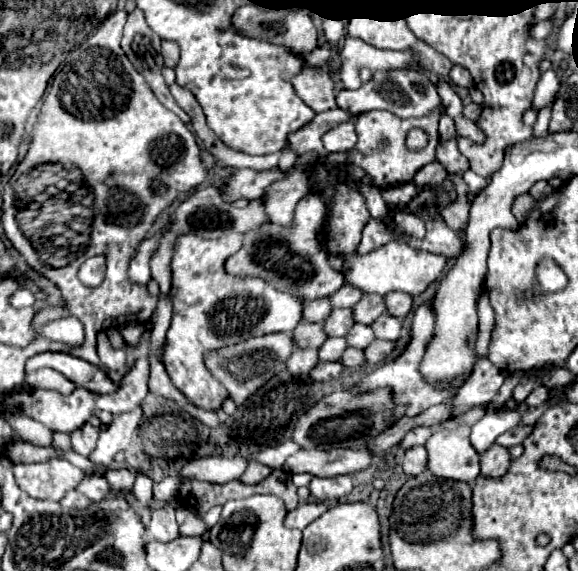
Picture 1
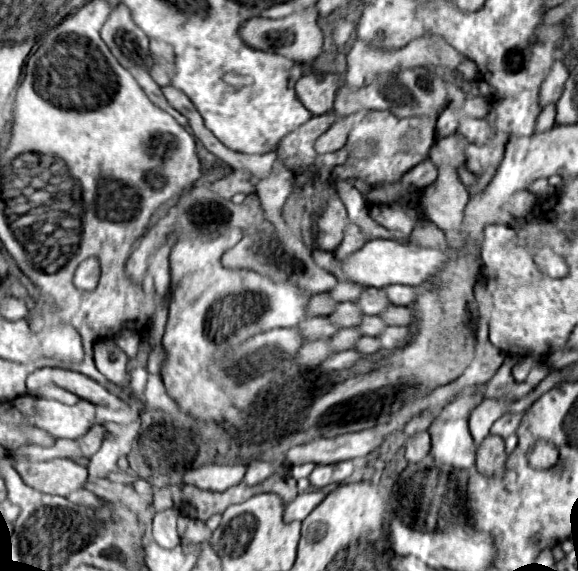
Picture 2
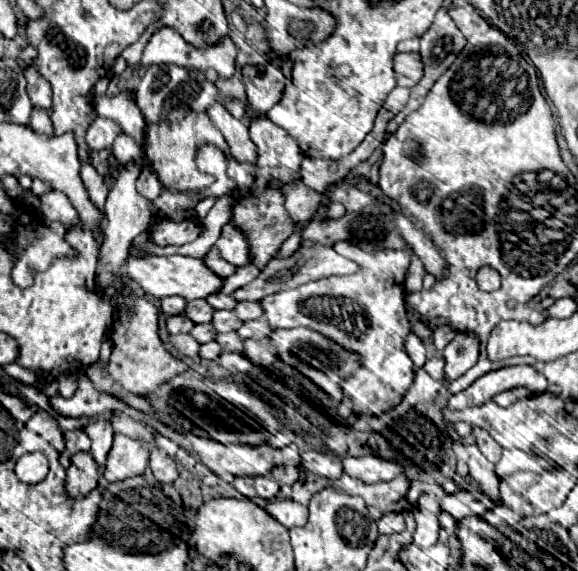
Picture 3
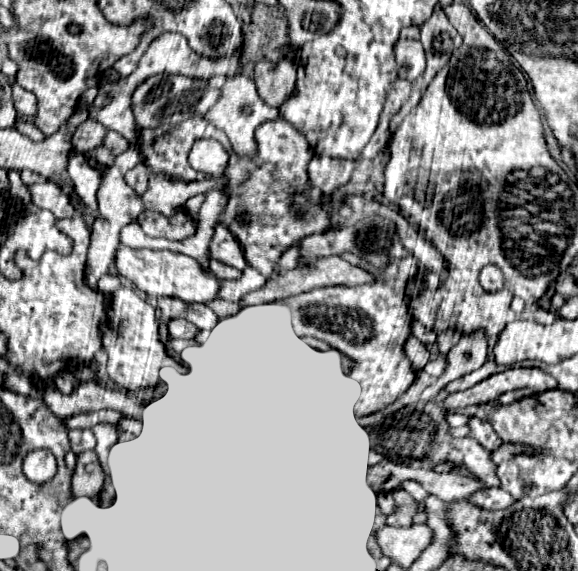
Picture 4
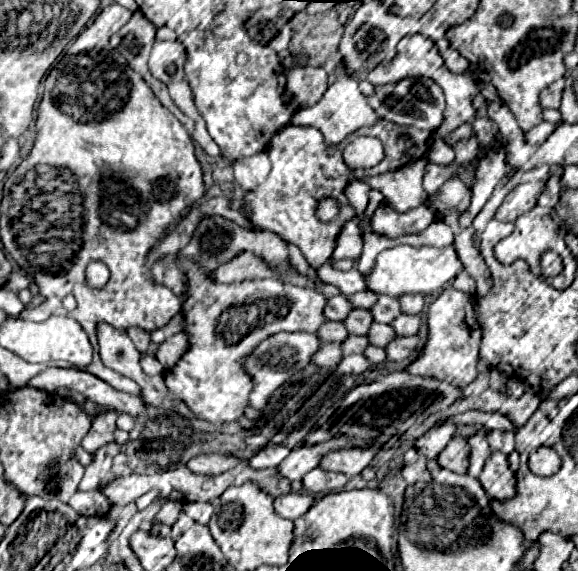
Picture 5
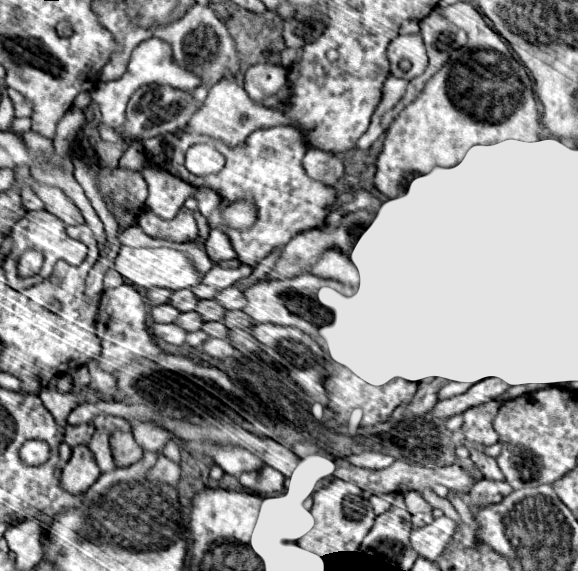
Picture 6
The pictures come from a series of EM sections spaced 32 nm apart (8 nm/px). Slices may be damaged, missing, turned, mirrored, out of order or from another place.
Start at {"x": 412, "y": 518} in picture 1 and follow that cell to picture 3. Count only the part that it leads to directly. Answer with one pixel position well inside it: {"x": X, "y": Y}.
{"x": 139, "y": 538}

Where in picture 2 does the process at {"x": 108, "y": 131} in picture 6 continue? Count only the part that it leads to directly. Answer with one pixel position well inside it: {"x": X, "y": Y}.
{"x": 446, "y": 152}

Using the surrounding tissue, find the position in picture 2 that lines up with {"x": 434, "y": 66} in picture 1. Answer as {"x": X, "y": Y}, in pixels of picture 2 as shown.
{"x": 440, "y": 59}

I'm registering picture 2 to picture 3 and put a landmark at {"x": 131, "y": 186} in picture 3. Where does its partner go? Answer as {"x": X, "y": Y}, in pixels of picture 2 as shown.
{"x": 442, "y": 177}

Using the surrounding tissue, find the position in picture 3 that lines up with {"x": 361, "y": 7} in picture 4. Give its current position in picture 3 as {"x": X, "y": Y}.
{"x": 353, "y": 21}

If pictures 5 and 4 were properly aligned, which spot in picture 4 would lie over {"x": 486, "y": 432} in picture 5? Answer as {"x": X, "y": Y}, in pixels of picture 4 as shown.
{"x": 97, "y": 431}

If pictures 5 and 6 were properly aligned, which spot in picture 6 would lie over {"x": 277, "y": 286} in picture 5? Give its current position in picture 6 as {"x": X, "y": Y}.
{"x": 298, "y": 283}

